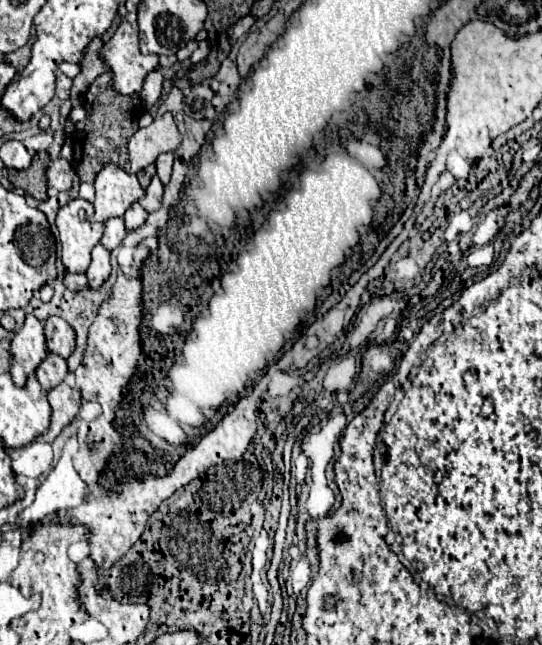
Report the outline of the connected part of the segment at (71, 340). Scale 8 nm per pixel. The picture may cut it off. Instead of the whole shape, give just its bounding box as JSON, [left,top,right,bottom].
[44,317,76,359]

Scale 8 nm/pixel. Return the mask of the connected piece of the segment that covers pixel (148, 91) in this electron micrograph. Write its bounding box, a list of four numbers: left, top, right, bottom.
[140,69,164,107]

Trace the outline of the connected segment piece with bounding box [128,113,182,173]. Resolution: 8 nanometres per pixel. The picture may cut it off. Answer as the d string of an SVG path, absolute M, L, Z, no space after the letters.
M172 113L154 119L152 125L138 129L128 141L130 173L138 173L152 165L160 153L174 153L182 143L182 135L174 125Z

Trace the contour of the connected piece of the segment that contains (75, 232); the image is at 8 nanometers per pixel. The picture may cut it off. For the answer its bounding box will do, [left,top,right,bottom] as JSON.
[56,199,104,273]

